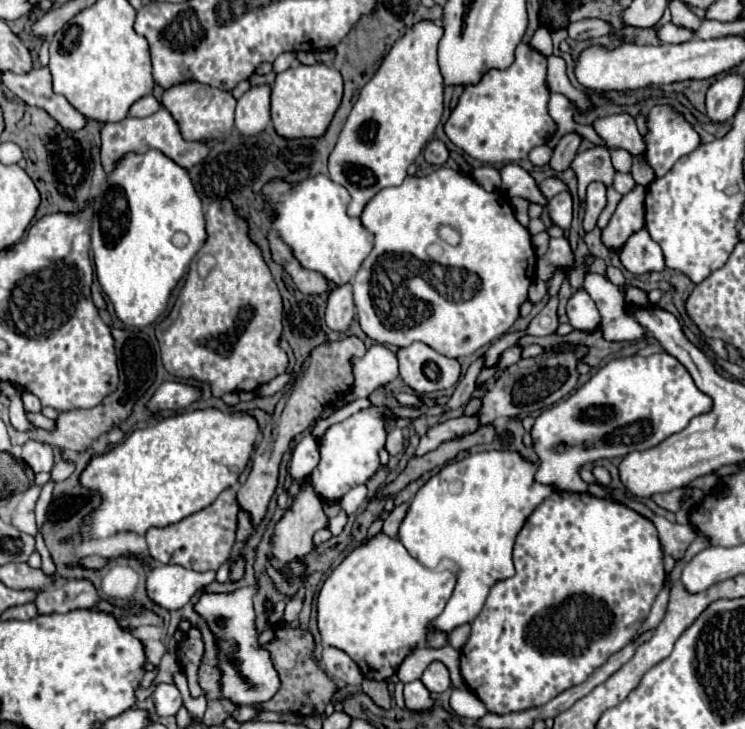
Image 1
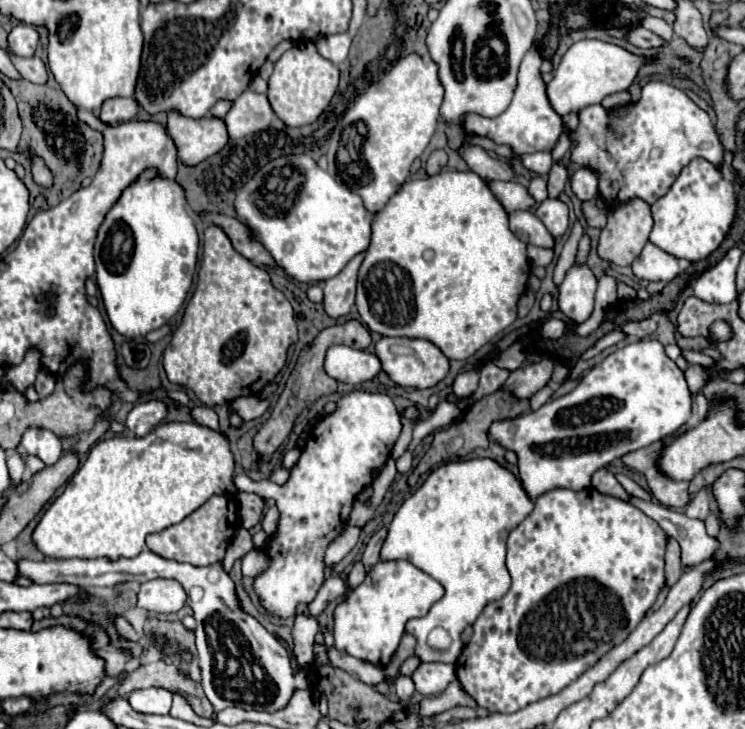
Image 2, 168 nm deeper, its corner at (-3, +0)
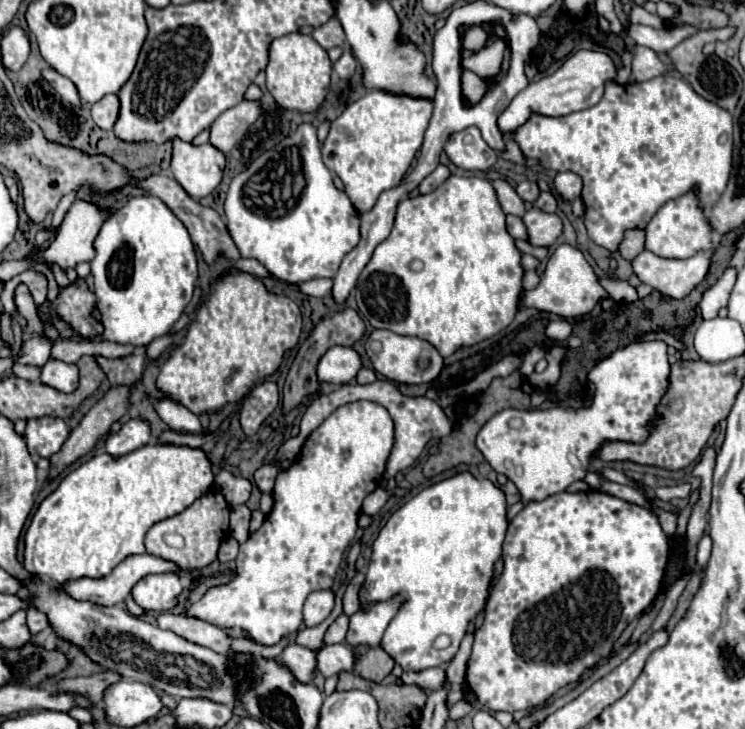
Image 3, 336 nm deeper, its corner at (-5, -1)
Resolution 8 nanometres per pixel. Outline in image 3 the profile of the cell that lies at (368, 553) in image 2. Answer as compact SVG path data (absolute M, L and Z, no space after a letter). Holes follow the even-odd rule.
M354 575L352 581L346 585L344 597L342 597L342 605L344 605L344 613L350 617L360 609L360 599L358 599L358 589L362 585L364 575Z

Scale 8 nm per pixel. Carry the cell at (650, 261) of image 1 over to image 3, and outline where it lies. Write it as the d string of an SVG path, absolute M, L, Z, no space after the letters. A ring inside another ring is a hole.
M642 251L632 259L632 271L642 283L656 291L682 299L706 279L710 255L712 251L700 251L690 259L662 259L650 251Z

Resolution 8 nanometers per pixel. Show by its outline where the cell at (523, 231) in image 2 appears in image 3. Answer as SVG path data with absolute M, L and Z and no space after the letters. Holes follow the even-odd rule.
M506 215L506 229L514 239L524 239L526 241L526 229L522 227L522 219L516 215Z

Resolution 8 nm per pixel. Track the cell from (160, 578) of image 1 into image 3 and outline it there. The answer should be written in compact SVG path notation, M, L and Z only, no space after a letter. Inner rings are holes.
M146 575L134 585L132 597L144 611L164 611L178 603L180 591L182 585L176 575Z

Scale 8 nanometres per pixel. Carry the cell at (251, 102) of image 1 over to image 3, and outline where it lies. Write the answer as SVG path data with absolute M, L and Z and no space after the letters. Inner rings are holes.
M240 101L236 107L232 107L230 111L224 111L212 123L208 141L218 151L228 155L232 151L232 147L244 137L250 123L254 123L254 119L258 119L258 111L260 111L260 103Z

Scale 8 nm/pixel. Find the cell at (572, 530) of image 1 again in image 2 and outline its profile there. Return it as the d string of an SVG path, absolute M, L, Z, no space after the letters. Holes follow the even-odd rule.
M592 486L584 488L580 492L556 488L556 490L550 490L548 494L542 494L536 500L536 506L534 506L532 514L528 514L524 518L524 522L520 522L520 526L516 526L516 530L512 530L512 534L508 536L506 564L508 564L508 570L510 570L510 576L512 576L510 590L500 600L494 600L494 602L486 604L486 608L482 610L478 620L474 622L474 634L472 634L470 642L464 646L460 658L456 660L456 676L458 676L460 684L462 684L462 688L476 700L478 706L486 708L488 712L518 712L526 704L532 704L532 702L538 702L538 700L542 700L546 696L558 694L564 686L568 686L580 674L584 674L584 670L592 668L610 648L624 642L624 638L628 638L628 634L644 620L646 612L654 606L658 592L666 584L664 582L666 542L668 542L668 536L664 534L664 530L660 530L656 520L648 518L642 510L638 510L630 502L600 494Z

